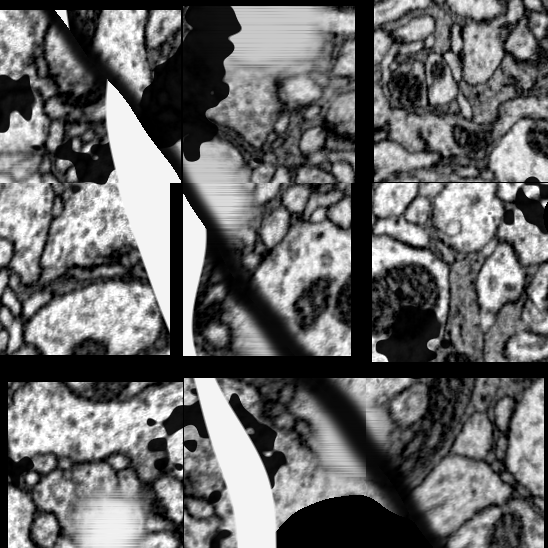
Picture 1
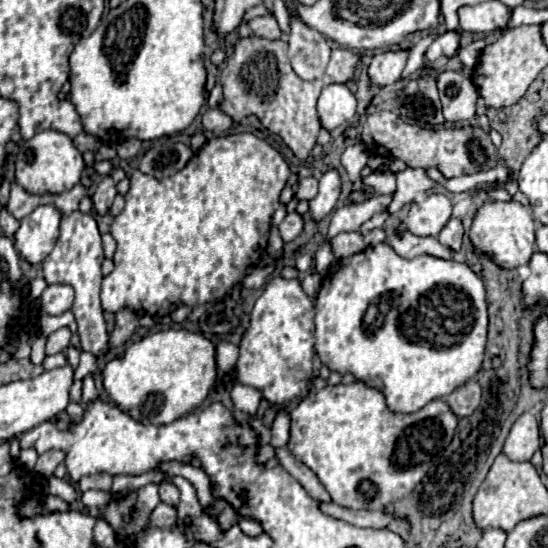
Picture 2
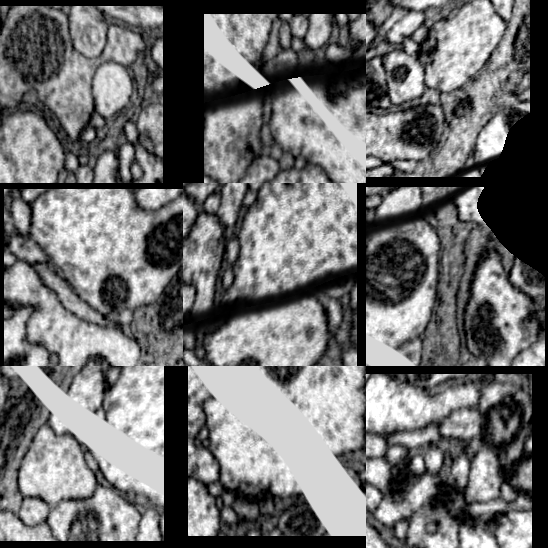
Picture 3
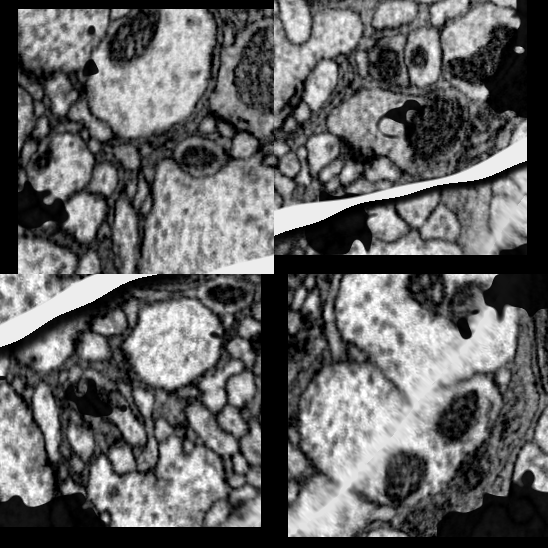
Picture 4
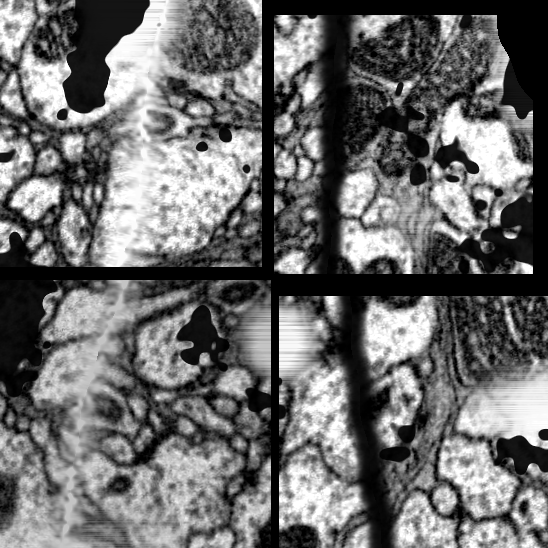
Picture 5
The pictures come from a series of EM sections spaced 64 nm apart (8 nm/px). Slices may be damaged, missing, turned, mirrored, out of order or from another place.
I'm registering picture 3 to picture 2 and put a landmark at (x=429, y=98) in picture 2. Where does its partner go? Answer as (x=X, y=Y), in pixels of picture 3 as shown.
(x=381, y=88)

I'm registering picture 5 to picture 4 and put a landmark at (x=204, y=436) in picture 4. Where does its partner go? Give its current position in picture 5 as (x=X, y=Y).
(x=206, y=430)

